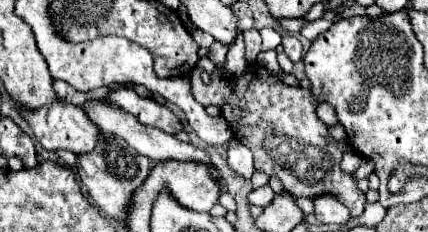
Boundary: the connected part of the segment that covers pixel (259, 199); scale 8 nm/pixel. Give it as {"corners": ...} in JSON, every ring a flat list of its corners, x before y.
{"corners":[[264,185,264,187,260,187,260,189,252,189,252,191,248,193,248,203,250,203,250,205,266,207,266,205,272,203,272,199,274,199,274,191,270,189,270,185]]}

